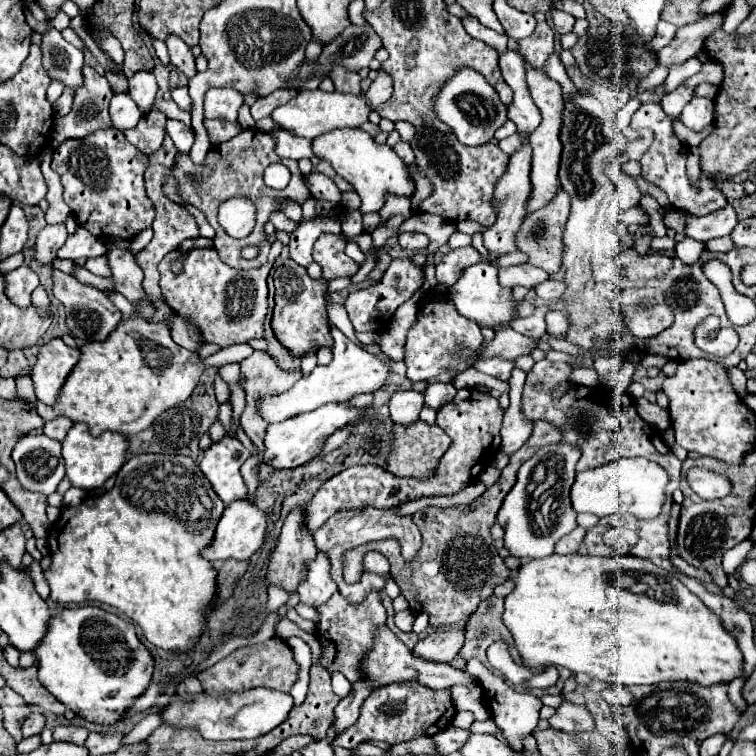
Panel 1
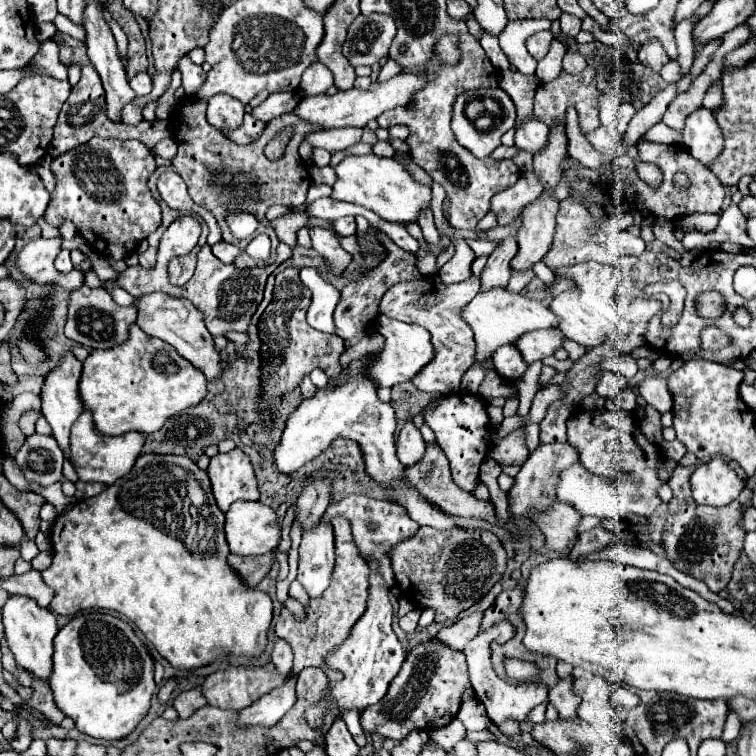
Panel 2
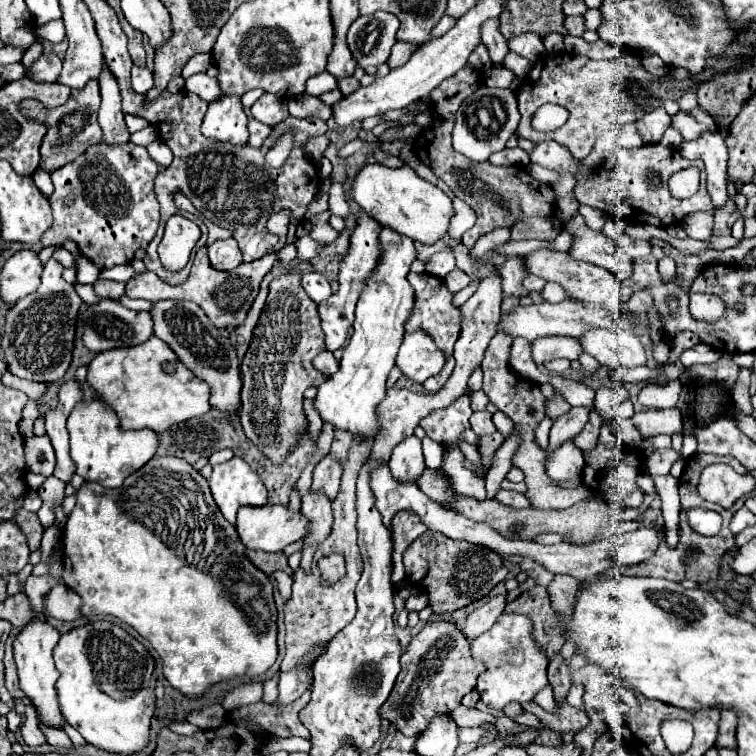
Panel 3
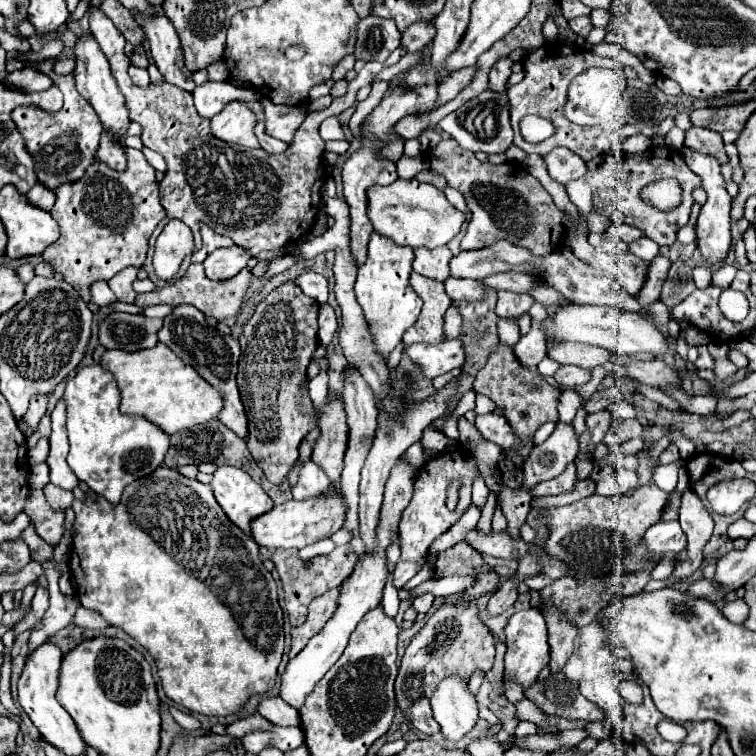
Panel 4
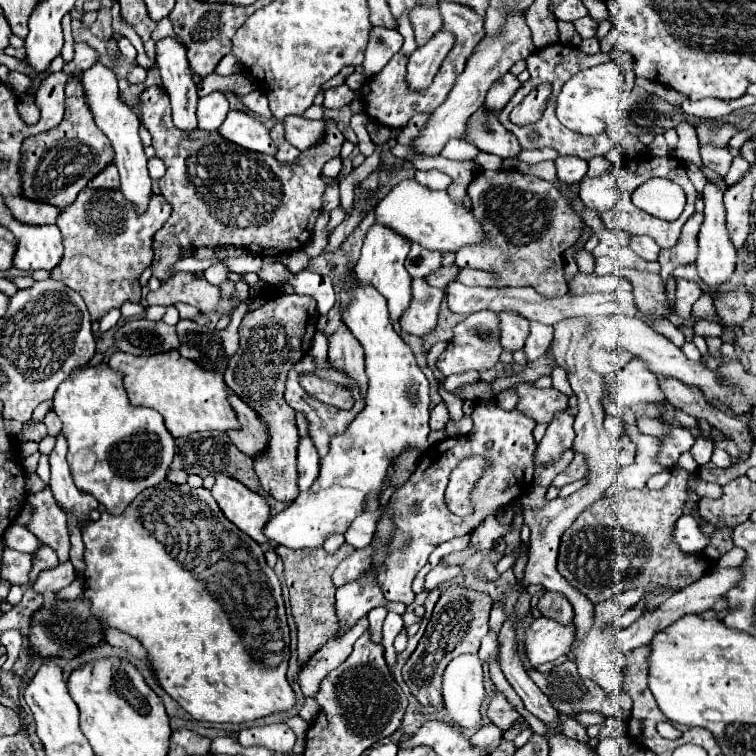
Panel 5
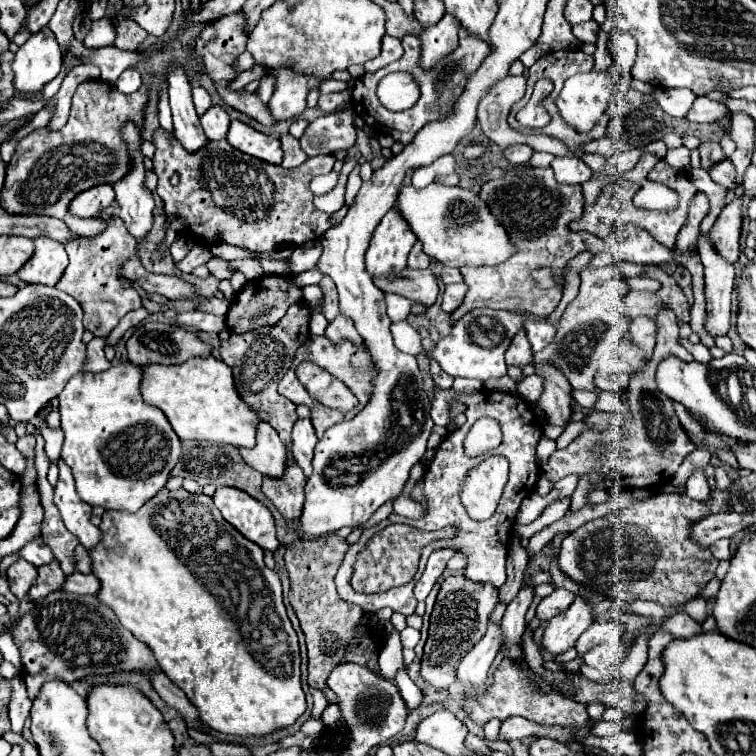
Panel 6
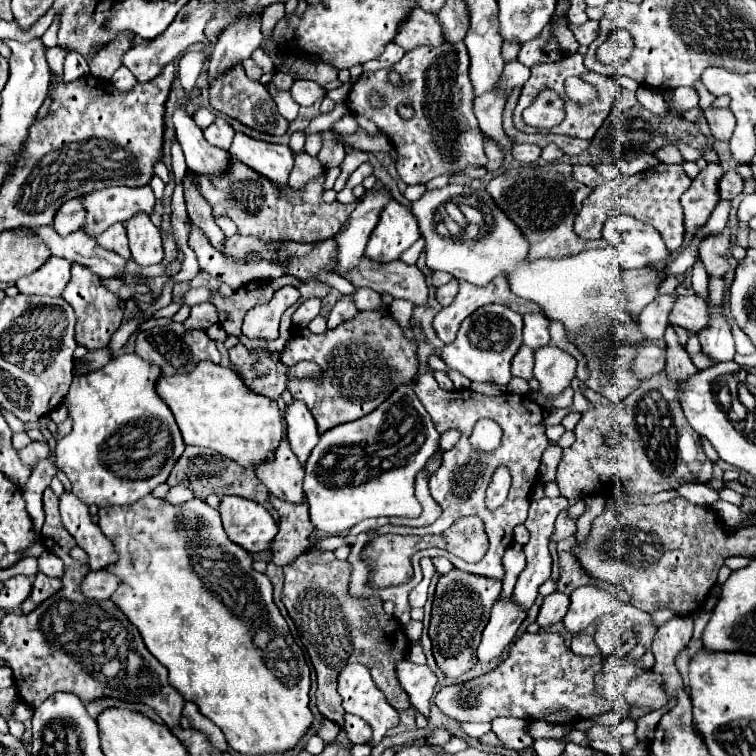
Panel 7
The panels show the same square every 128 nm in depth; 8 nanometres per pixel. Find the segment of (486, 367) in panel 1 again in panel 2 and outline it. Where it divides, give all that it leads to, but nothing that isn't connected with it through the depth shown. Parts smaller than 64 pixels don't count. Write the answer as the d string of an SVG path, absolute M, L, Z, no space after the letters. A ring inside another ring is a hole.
M506 344L506 346L500 346L496 352L494 352L494 366L496 366L496 372L506 378L506 380L516 380L520 378L528 364L522 360L518 348L514 344Z

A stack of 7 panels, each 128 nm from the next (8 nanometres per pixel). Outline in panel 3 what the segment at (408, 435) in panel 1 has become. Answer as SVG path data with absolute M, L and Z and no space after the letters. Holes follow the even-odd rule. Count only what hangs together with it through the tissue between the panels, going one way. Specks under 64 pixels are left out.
M426 468L424 474L420 476L420 480L416 482L418 488L428 496L432 498L434 502L448 502L452 510L458 510L462 516L474 520L474 522L486 522L490 524L494 530L498 530L504 538L522 538L522 540L532 540L536 534L540 532L556 532L564 538L564 542L570 542L570 544L590 544L590 542L596 542L604 528L608 526L608 522L614 522L616 524L616 512L618 512L618 506L608 506L606 502L602 500L586 500L586 502L578 502L566 510L538 510L538 508L524 508L524 510L516 510L512 506L506 506L506 504L500 504L498 500L484 500L484 502L478 502L474 498L456 498L456 494L448 492L446 482L436 476L438 470L430 470Z

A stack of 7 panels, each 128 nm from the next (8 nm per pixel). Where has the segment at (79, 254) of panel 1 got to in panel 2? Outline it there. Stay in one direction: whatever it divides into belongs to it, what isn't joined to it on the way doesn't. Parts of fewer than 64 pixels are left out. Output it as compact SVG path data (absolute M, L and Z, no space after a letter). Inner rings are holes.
M62 250L58 256L56 256L56 260L54 260L54 268L58 270L58 272L70 272L74 266L72 266L72 262L70 262L70 252L68 250Z

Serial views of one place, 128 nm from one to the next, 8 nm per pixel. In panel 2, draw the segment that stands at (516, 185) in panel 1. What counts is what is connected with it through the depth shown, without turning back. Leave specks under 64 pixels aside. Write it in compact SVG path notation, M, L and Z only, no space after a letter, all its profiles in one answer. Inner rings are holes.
M506 238L502 240L500 248L494 250L494 254L488 256L486 268L480 276L480 292L492 290L492 288L506 288L508 280L510 280L510 260L516 254L518 244L516 238Z

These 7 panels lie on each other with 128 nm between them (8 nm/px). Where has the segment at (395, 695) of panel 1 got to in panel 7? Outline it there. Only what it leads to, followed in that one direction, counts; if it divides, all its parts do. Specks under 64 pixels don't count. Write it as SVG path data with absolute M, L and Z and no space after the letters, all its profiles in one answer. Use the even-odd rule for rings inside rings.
M452 568L448 574L442 574L438 578L428 634L432 640L432 652L436 664L446 676L458 678L478 662L476 648L480 644L482 630L488 624L492 604L500 596L500 592L502 592L500 580L468 574L458 568Z

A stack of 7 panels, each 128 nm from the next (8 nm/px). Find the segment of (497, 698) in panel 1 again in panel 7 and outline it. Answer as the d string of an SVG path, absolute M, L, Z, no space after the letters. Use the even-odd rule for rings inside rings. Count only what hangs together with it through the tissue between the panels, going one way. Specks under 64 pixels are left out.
M580 586L570 594L570 606L568 614L564 616L564 626L568 632L582 632L596 618L618 610L620 602L614 594L596 586Z

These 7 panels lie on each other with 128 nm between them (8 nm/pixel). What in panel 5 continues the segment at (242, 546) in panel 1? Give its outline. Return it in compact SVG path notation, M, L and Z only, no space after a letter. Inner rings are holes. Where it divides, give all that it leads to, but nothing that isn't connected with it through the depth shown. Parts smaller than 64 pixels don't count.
M354 282L354 288L350 292L350 302L342 314L342 322L352 330L352 334L358 338L358 342L364 346L366 352L366 376L368 376L368 392L366 392L366 408L352 420L352 424L346 428L344 434L334 436L330 440L330 452L320 458L320 476L316 478L316 484L308 492L300 492L300 496L280 514L270 518L264 532L270 540L276 544L288 546L288 548L316 548L322 546L322 540L330 532L346 532L348 526L356 516L360 516L366 510L366 498L368 494L380 492L386 480L386 472L394 462L394 454L400 456L402 452L410 450L426 450L430 446L428 434L430 434L430 398L428 398L428 380L422 374L422 370L416 364L416 358L412 350L406 346L406 342L394 332L388 308L384 296L376 292L376 288L368 284Z

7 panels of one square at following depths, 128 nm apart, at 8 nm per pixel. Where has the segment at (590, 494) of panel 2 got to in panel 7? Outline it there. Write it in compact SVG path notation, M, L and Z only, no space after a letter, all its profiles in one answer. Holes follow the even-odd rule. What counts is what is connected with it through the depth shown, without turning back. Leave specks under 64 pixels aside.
M552 344L536 348L534 376L540 380L540 390L546 396L558 396L564 388L570 386L570 380L576 376L576 358Z

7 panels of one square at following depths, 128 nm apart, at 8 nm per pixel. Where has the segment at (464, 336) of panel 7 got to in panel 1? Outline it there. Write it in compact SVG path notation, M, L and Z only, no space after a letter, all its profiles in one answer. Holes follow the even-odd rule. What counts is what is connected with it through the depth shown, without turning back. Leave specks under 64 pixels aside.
M314 218L312 222L300 224L300 228L296 232L292 232L292 240L288 244L292 260L296 260L296 262L300 262L300 266L308 268L314 262L312 244L316 242L316 238L320 234L334 230L334 228L340 228L338 218ZM330 324L330 334L334 338L334 358L332 358L332 362L328 366L316 366L316 370L310 376L300 378L288 392L284 392L280 396L266 396L264 400L260 400L258 410L260 410L260 414L266 422L282 422L282 420L298 416L302 412L316 410L318 406L328 404L328 402L346 402L354 394L376 392L380 386L386 384L388 374L390 374L388 362L384 362L382 358L366 352L360 344L346 338L332 324Z

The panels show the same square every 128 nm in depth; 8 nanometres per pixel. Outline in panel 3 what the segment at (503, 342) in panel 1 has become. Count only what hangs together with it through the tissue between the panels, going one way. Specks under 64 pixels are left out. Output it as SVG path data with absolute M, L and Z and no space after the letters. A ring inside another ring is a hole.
M548 336L532 342L532 358L536 364L544 364L554 358L568 358L578 360L582 354L582 344L572 338L564 336Z

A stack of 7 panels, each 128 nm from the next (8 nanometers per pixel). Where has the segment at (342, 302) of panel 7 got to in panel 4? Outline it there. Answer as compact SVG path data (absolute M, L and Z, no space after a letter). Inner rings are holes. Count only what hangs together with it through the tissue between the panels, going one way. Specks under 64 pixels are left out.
M356 372L356 376L348 374L348 380L344 380L342 400L346 406L348 426L350 426L350 440L348 440L348 450L344 456L344 472L342 472L342 492L344 492L344 500L348 504L348 516L346 516L344 528L354 534L350 546L358 552L358 556L362 556L364 554L364 542L360 540L360 534L358 534L358 484L360 484L360 470L364 466L366 454L368 454L372 440L374 440L372 432L376 430L376 408L374 408L374 394L358 372Z

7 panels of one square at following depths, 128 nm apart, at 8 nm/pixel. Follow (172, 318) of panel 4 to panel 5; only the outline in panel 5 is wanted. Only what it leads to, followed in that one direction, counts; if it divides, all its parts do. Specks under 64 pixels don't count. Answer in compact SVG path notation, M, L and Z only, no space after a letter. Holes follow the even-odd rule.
M236 308L230 326L224 330L210 330L192 320L180 320L176 324L176 332L182 342L178 352L200 364L204 370L224 372L228 358L238 350L238 324L244 318L244 312L246 308ZM230 394L230 404L236 410L242 428L228 432L228 436L240 452L244 452L250 458L256 458L258 454L262 454L268 448L268 428L248 404L244 404L240 398L236 398L236 394Z

